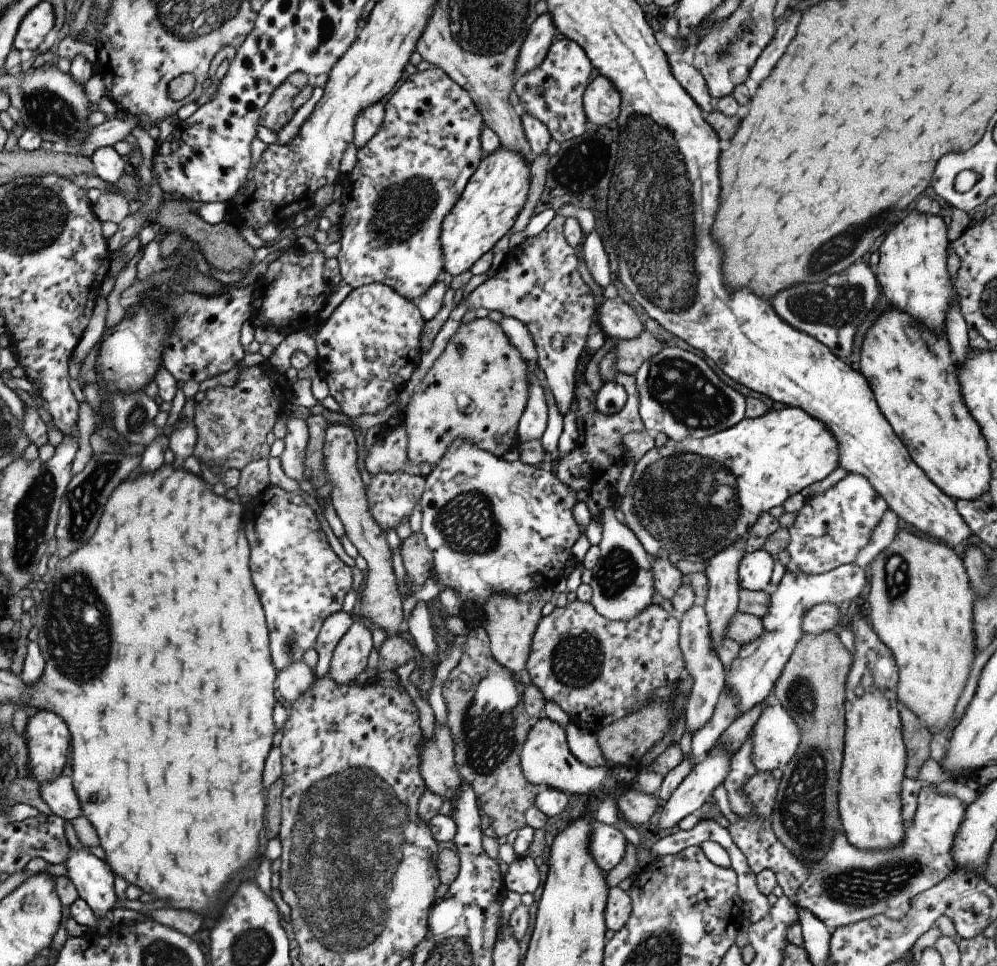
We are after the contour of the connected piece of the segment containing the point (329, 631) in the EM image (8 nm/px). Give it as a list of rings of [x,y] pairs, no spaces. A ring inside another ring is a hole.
[[[344,611],[334,612],[325,618],[312,646],[318,656],[314,666],[315,678],[327,676],[333,649],[353,622],[353,615]]]

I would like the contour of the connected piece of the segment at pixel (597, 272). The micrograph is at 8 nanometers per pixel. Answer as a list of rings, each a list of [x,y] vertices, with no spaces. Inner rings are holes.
[[[594,229],[582,240],[582,252],[591,278],[603,289],[610,283],[611,272],[607,263],[607,255],[601,245],[601,237]]]

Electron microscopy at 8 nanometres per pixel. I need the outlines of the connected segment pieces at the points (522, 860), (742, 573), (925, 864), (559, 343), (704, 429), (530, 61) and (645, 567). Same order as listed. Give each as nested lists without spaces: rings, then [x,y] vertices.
[[[527,856],[513,859],[502,876],[504,890],[512,890],[520,895],[537,890],[539,880],[539,870],[533,859]]]
[[[763,549],[747,553],[739,561],[737,576],[741,589],[748,591],[763,591],[769,584],[773,559]]]
[[[757,771],[746,778],[742,784],[742,793],[745,795],[746,801],[752,805],[753,812],[750,814],[750,819],[737,816],[735,822],[726,829],[729,831],[731,840],[745,856],[748,867],[755,874],[765,868],[770,869],[775,875],[776,884],[781,888],[782,894],[799,909],[809,910],[813,916],[823,922],[829,932],[833,932],[833,929],[837,927],[844,927],[873,915],[884,914],[890,919],[899,920],[906,915],[910,900],[916,894],[940,883],[954,868],[950,850],[958,826],[963,820],[966,804],[962,804],[959,799],[951,795],[937,794],[934,791],[934,784],[923,783],[921,786],[913,818],[911,818],[909,826],[904,828],[900,845],[888,849],[858,849],[848,843],[842,831],[837,831],[822,857],[809,866],[800,863],[800,856],[790,853],[790,850],[785,848],[773,834],[770,814],[777,789],[778,785],[775,784],[770,771]]]
[[[555,215],[539,234],[527,237],[518,246],[509,249],[496,273],[451,309],[448,318],[434,337],[431,347],[421,351],[419,364],[415,366],[413,374],[397,395],[399,406],[393,411],[393,417],[401,416],[403,408],[409,404],[414,394],[415,386],[421,382],[437,355],[445,348],[446,340],[460,325],[461,316],[471,308],[497,310],[503,317],[516,318],[528,328],[536,348],[537,366],[545,376],[555,406],[562,417],[569,412],[575,398],[575,369],[591,326],[594,308],[593,294],[577,273],[578,263],[574,248],[565,240],[562,233],[565,219],[563,216]]]
[[[663,346],[634,373],[638,388],[638,413],[652,435],[663,432],[675,442],[702,439],[735,426],[744,418],[744,397],[725,385],[697,354]]]
[[[547,11],[536,16],[528,28],[525,40],[521,43],[514,71],[515,77],[530,71],[542,61],[542,58],[545,58],[546,52],[551,46],[551,36],[555,34],[555,29]]]
[[[608,507],[602,513],[602,538],[597,545],[599,558],[591,569],[592,578],[588,583],[592,590],[590,603],[602,617],[626,621],[654,602],[656,597],[653,592],[650,556],[638,538],[630,532],[630,528],[615,519],[613,512],[613,508]]]

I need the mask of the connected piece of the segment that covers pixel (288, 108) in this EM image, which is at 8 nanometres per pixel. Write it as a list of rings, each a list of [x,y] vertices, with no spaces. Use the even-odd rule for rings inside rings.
[[[301,71],[292,72],[285,78],[269,95],[268,101],[262,108],[259,124],[273,131],[277,131],[287,124],[294,113],[294,108],[292,107],[293,97],[307,82],[311,82],[310,76]]]

